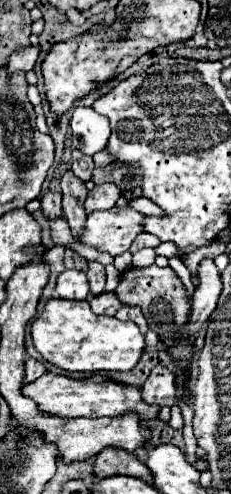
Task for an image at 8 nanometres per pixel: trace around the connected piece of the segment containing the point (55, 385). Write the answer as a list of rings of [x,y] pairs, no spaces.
[[[46,372],[40,380],[36,380],[32,384],[24,384],[22,394],[36,400],[40,412],[46,412],[50,416],[62,416],[62,418],[76,418],[76,416],[86,416],[86,418],[88,416],[90,418],[112,416],[112,418],[116,418],[116,416],[134,412],[134,414],[138,414],[140,420],[152,420],[160,412],[158,406],[150,406],[150,404],[142,402],[140,388],[134,388],[128,384],[118,384],[114,380],[102,380],[102,382],[94,382],[92,378],[76,380],[76,378]]]

